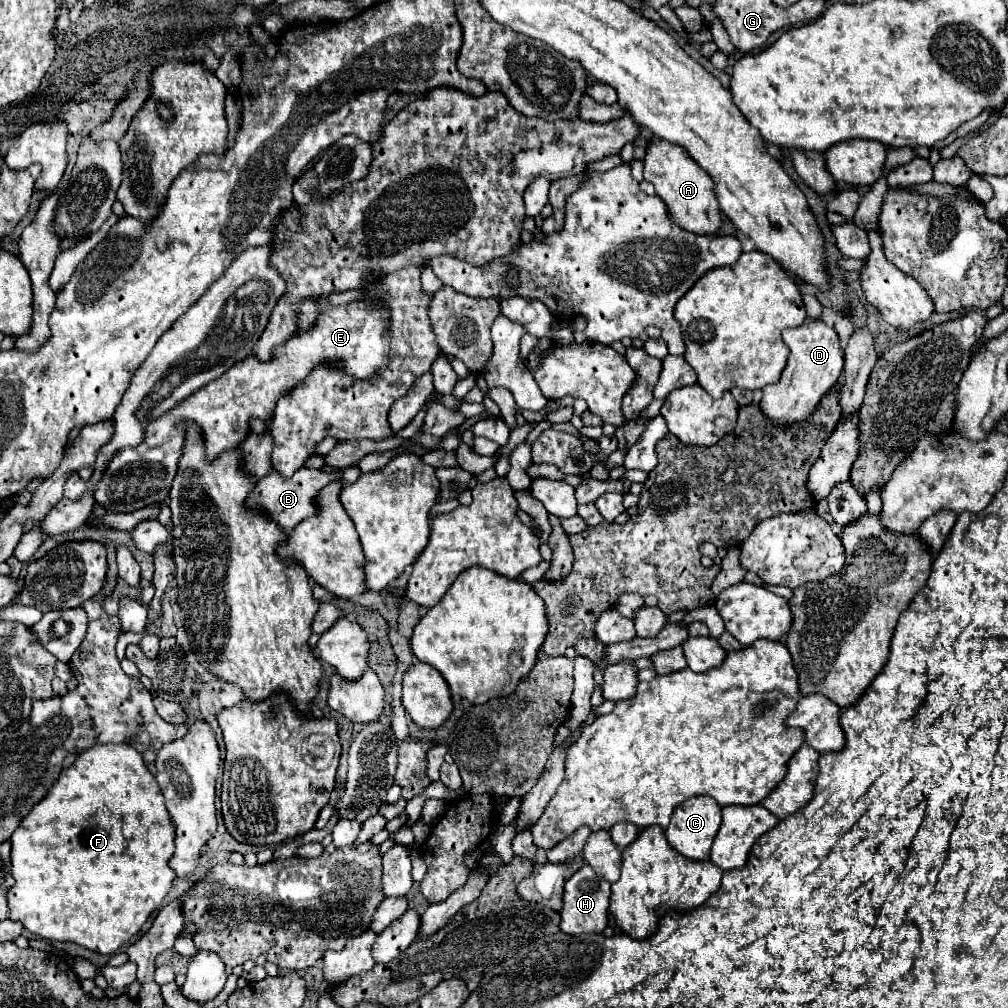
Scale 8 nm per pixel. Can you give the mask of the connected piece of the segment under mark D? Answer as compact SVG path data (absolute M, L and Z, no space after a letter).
M808 318L798 328L786 328L782 332L782 338L790 348L788 364L776 384L768 384L762 388L764 396L760 406L762 412L766 416L772 416L776 424L790 426L810 416L810 412L816 408L818 400L822 398L822 392L830 390L840 380L844 370L844 352L836 330L826 326L822 320Z

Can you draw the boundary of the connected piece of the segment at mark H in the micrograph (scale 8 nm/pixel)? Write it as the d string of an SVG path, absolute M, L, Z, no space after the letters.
M584 864L564 886L564 906L560 910L560 930L566 934L600 934L608 924L608 900L610 900L610 882L600 880L594 870Z

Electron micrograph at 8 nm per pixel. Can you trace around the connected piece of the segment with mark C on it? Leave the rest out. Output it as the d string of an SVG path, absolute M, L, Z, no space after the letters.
M694 796L694 798L684 800L674 810L672 820L666 828L666 838L668 838L670 846L690 860L708 860L712 842L714 842L718 828L720 828L720 810L722 808L718 806L718 802L710 796Z

